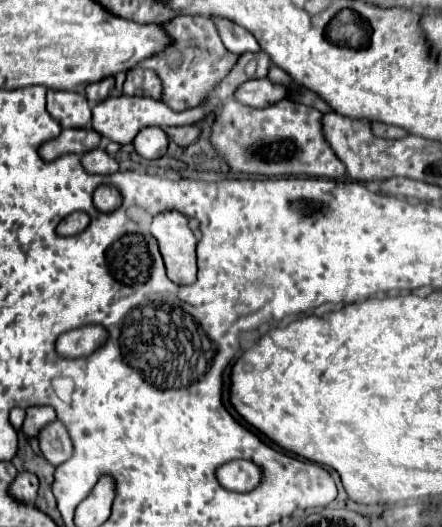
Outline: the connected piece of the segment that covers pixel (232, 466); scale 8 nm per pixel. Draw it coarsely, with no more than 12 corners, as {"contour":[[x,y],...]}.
{"contour":[[247,459],[217,469],[229,491],[253,491],[263,469]]}

